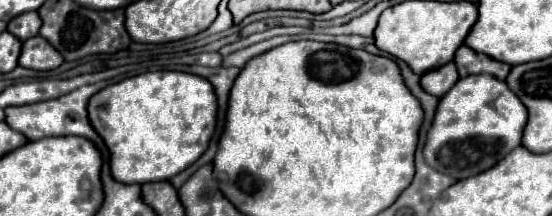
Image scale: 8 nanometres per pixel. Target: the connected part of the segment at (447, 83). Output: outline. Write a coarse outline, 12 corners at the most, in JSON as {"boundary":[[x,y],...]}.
{"boundary":[[453,61],[425,73],[423,89],[443,97],[457,81]]}

